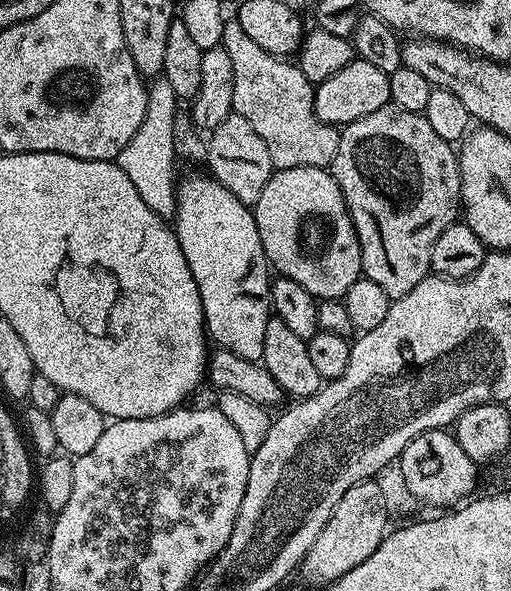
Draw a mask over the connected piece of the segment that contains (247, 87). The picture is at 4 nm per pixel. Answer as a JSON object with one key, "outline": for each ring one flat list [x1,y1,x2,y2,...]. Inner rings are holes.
{"outline":[[228,18,223,31,221,47,233,61,233,111,241,114,257,134,269,146,269,158,276,169,281,168,327,168,337,154,337,142,340,129,333,124,319,120,315,113,315,85,301,74,298,63,290,59,269,54,269,50,261,50,245,30,241,30,238,19]]}

